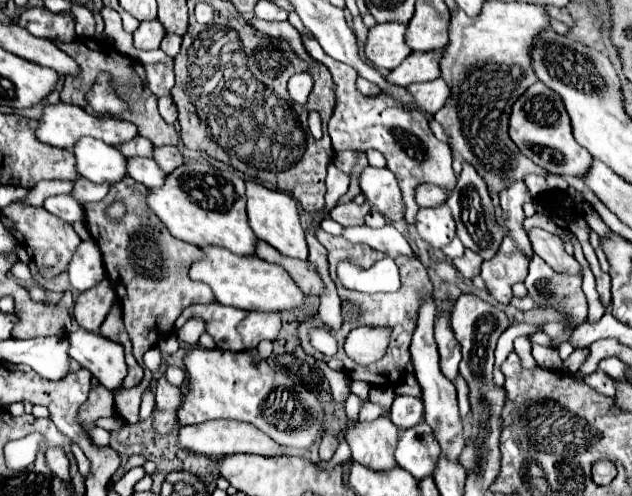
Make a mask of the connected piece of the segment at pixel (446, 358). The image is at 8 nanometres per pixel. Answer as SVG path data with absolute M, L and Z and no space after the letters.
M440 315L434 323L434 335L436 335L436 343L438 343L438 351L440 351L440 367L442 373L454 381L454 377L458 375L458 363L462 359L460 353L460 343L456 341L452 327L450 327L450 317L448 315Z

